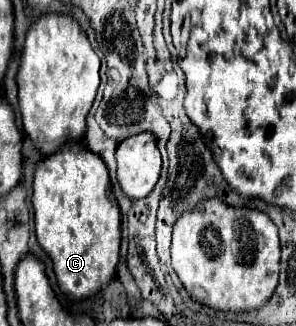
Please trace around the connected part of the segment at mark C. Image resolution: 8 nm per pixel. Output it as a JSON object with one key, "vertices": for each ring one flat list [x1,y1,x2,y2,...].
{"vertices":[[69,141,35,167,31,197,35,235,53,261,61,291,69,297,89,297,115,275,121,243,121,215,109,189,111,183,103,159,95,157,81,141]]}

